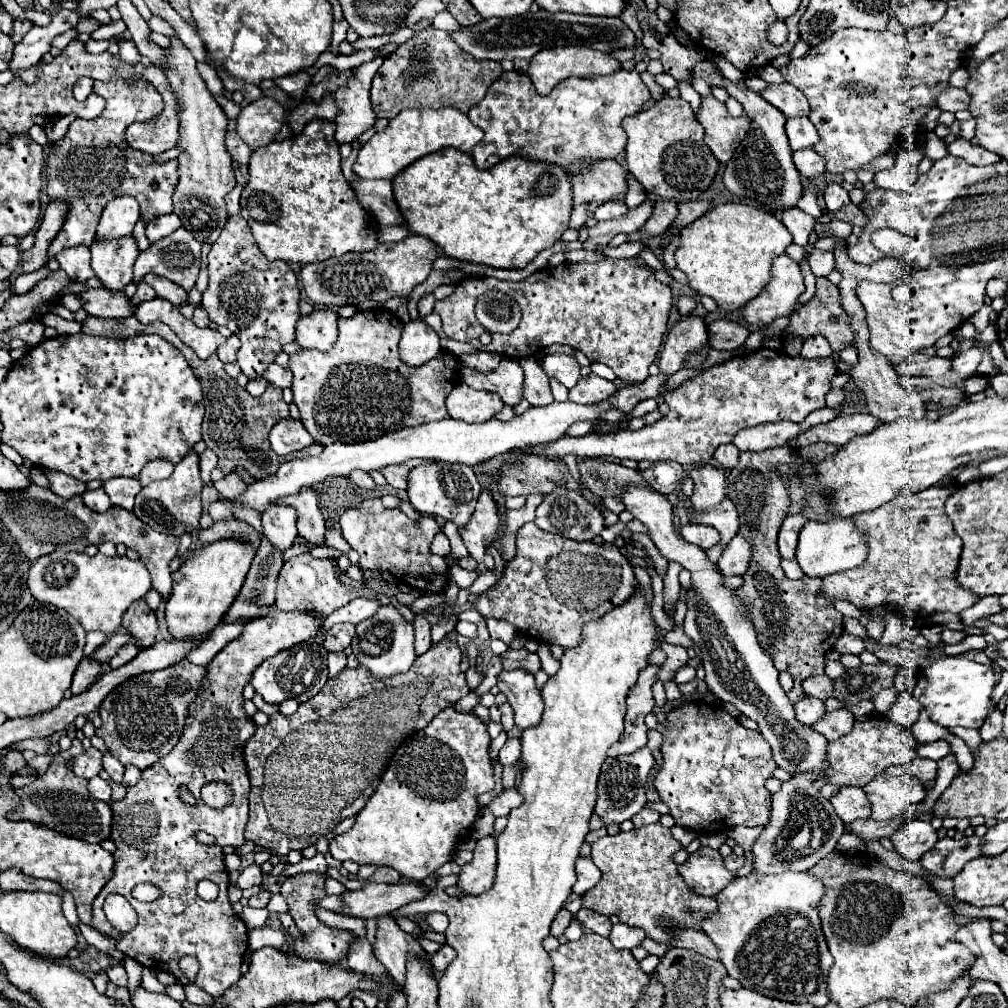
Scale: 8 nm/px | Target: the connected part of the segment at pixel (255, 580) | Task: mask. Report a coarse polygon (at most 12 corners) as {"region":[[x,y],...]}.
{"region":[[262,538],[222,624],[274,606],[282,550]]}

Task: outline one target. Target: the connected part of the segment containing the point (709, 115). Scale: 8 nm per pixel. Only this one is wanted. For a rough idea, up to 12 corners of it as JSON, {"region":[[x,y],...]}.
{"region":[[714,96],[702,98],[696,118],[720,164],[732,158],[752,124],[730,116]]}

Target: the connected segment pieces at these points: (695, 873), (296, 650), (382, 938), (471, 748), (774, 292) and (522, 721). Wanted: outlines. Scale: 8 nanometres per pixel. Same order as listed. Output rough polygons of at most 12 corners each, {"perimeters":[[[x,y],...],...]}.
{"perimeters":[[[700,846],[680,866],[696,894],[712,898],[736,880],[720,852]],[[304,642],[266,658],[250,684],[268,704],[306,702],[328,652]],[[380,916],[374,954],[400,988],[408,952],[426,952],[390,916]],[[444,708],[398,746],[340,862],[416,882],[494,788],[486,724]],[[782,254],[772,282],[742,308],[752,326],[794,312],[806,286]],[[502,670],[496,686],[508,696],[520,730],[540,722],[544,700],[534,674]]]}

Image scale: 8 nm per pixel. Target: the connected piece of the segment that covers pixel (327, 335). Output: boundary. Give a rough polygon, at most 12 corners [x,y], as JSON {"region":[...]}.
{"region":[[314,310],[300,318],[296,342],[330,350],[338,340],[338,314]]}

